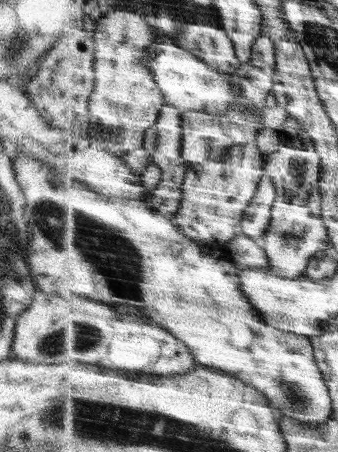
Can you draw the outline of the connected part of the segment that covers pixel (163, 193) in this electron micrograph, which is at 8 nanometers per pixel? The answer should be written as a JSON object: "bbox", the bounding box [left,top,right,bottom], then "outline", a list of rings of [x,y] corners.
{"bbox":[146,104,190,220],"outline":[[[167,104],[162,109],[161,119],[156,123],[154,132],[150,132],[150,140],[146,140],[146,144],[152,144],[152,146],[146,146],[146,148],[154,156],[153,164],[158,164],[164,170],[162,183],[150,193],[148,201],[151,206],[154,206],[158,212],[166,218],[170,218],[170,220],[174,220],[178,216],[178,212],[182,208],[182,202],[186,198],[185,180],[188,169],[190,169],[190,162],[183,155],[184,119],[182,119],[182,114],[183,111],[178,107]]]}

